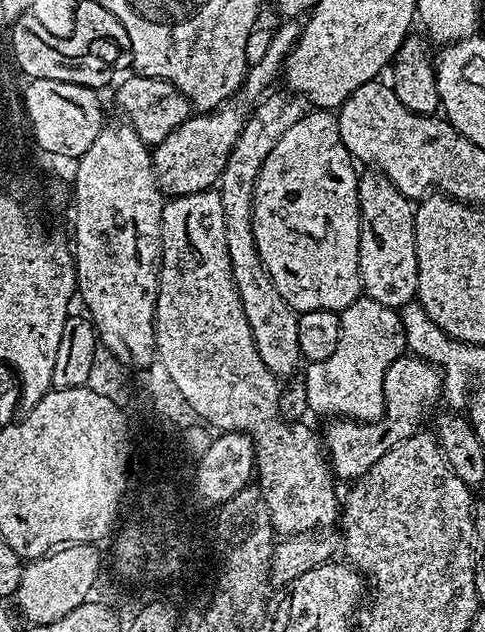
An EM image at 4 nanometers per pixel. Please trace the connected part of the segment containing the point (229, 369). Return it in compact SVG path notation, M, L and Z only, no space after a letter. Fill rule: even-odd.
M217 189L198 191L195 194L180 195L171 197L162 207L162 264L158 268L158 299L156 300L156 312L154 313L154 344L156 347L156 357L164 362L168 368L169 375L173 382L180 388L181 395L190 405L194 414L198 413L201 421L210 421L216 424L224 432L235 430L241 434L248 435L254 441L254 469L256 471L256 489L260 495L261 505L266 505L266 510L270 513L270 522L284 536L295 534L308 534L317 531L318 525L326 526L329 522L337 523L340 518L340 494L334 491L336 479L334 471L330 469L328 455L323 443L310 430L293 430L295 428L281 411L278 410L278 395L280 389L280 378L268 370L268 367L257 351L253 342L253 334L249 330L248 320L245 319L244 308L241 307L241 298L237 292L237 286L233 282L232 264L229 260L228 246L225 243L225 226L223 205L221 196Z

